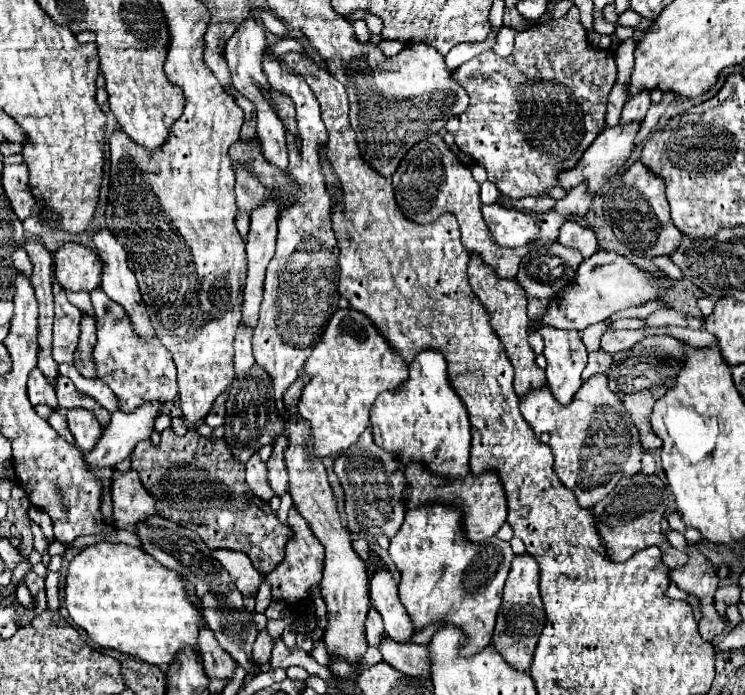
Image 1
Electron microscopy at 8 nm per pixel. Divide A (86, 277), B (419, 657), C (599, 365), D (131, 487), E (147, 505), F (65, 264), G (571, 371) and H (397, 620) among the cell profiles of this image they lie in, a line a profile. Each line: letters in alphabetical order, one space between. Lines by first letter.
A F
B
C
D E
G
H

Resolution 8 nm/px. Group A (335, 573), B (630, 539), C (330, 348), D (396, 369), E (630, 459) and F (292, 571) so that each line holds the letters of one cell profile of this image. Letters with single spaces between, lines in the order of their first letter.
A
B
C D
E
F

